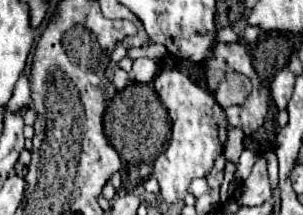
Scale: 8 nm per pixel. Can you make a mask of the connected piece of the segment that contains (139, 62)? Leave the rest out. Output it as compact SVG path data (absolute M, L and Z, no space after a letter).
M137 58L133 62L133 68L129 72L129 77L132 82L147 84L151 82L157 75L157 64L149 58Z

